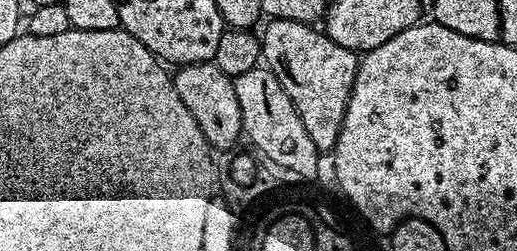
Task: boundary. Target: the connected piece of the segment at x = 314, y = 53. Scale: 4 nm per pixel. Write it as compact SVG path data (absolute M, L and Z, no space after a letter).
M271 18L266 23L261 31L262 63L277 78L277 82L285 86L285 94L289 94L293 106L297 106L297 114L301 114L301 122L305 122L305 130L309 130L313 146L317 146L320 153L330 153L343 133L343 119L360 57L330 40L326 31L319 29L318 32L315 26L302 24L300 20Z

